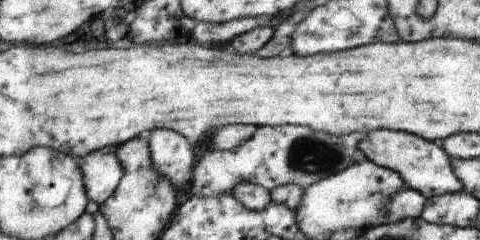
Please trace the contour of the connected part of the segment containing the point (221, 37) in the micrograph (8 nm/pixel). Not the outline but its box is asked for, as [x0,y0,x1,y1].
[191,17,279,46]

